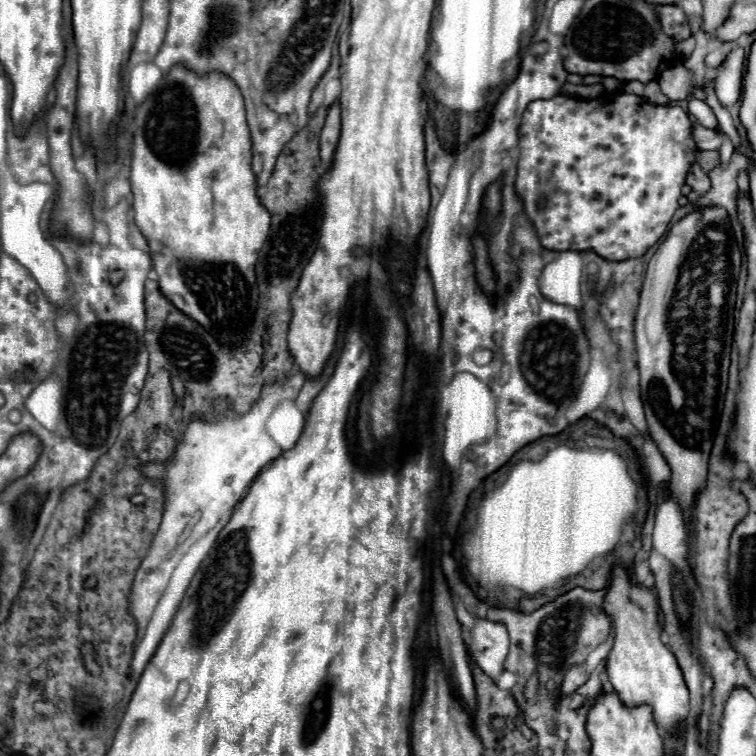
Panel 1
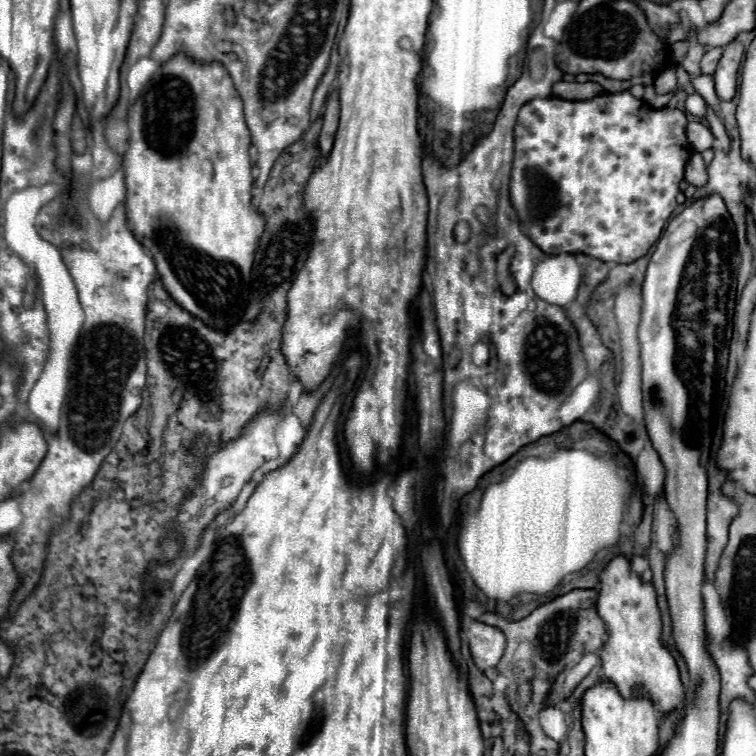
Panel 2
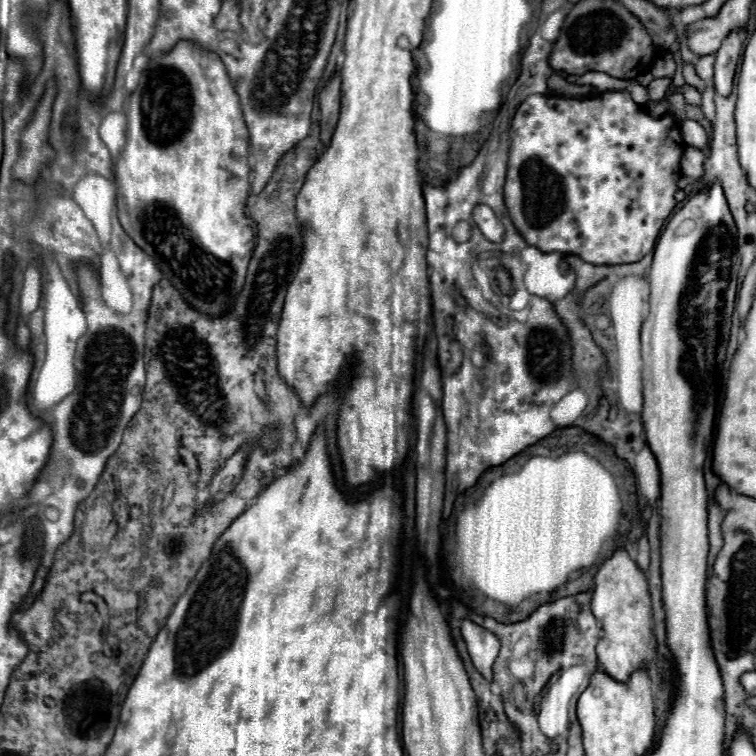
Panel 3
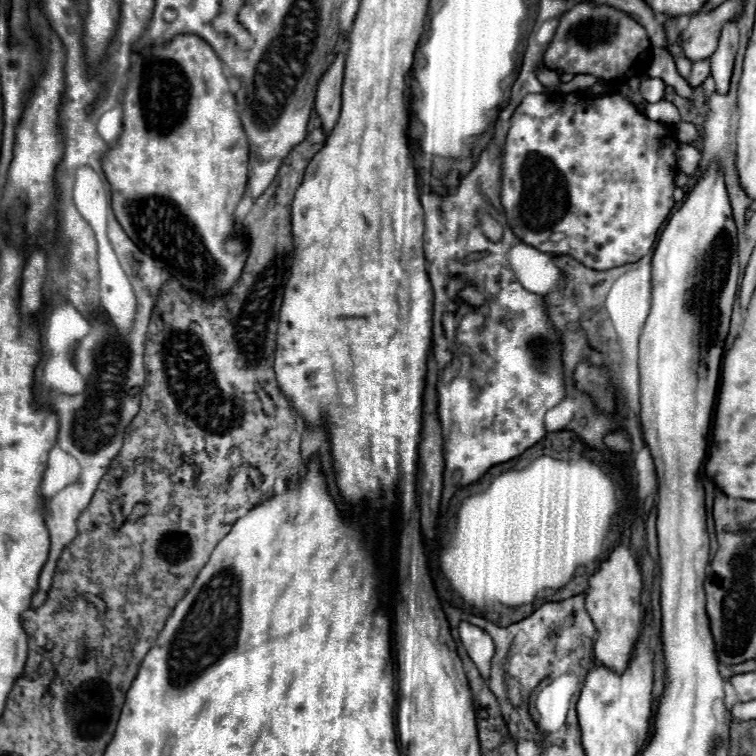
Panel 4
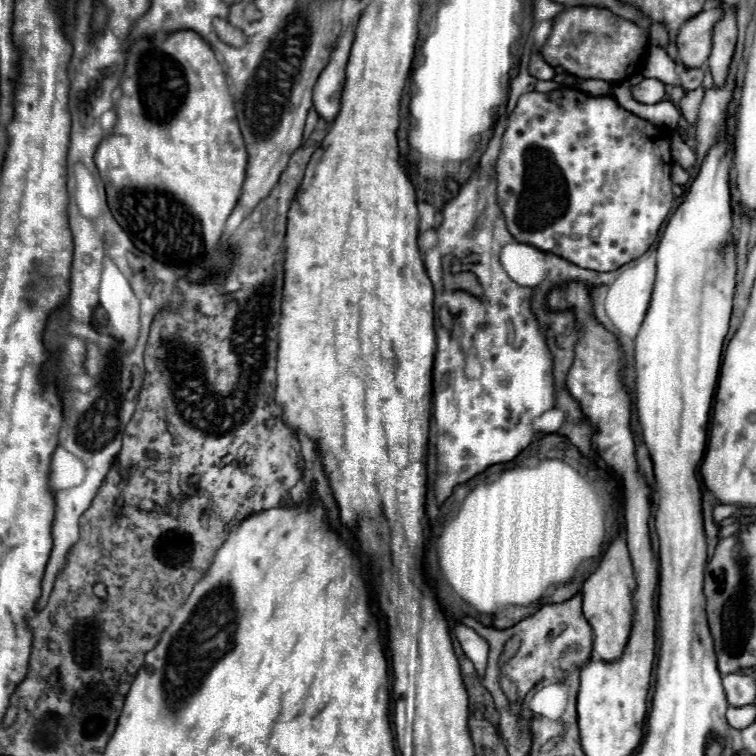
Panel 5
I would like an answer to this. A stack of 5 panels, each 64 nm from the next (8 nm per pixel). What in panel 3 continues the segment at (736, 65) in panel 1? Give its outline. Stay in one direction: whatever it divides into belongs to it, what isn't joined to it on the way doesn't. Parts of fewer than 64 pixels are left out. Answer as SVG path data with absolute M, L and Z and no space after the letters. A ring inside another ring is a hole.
M732 30L724 38L720 50L716 52L714 88L716 88L716 94L720 94L720 96L728 96L732 92L732 80L734 80L734 70L738 64L740 48L742 48L742 42L738 36L738 30Z

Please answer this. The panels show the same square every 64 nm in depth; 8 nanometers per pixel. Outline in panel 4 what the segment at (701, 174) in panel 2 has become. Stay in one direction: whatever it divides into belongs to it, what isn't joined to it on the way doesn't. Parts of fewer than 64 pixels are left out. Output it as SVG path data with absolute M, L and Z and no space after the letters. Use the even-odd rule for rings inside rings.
M678 142L678 150L676 150L676 164L678 170L684 174L694 174L700 162L700 150L692 148L690 144Z

